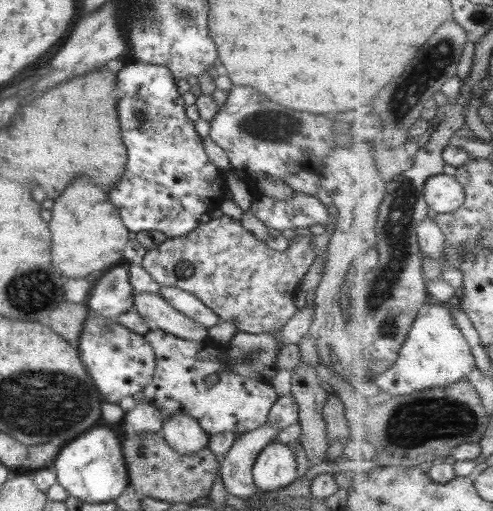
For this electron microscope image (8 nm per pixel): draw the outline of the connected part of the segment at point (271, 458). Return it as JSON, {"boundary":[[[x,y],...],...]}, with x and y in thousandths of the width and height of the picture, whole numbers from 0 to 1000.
{"boundary":[[[562,859],[546,863],[525,885],[509,914],[523,965],[576,955],[602,935],[592,885],[584,871],[570,869]]]}

